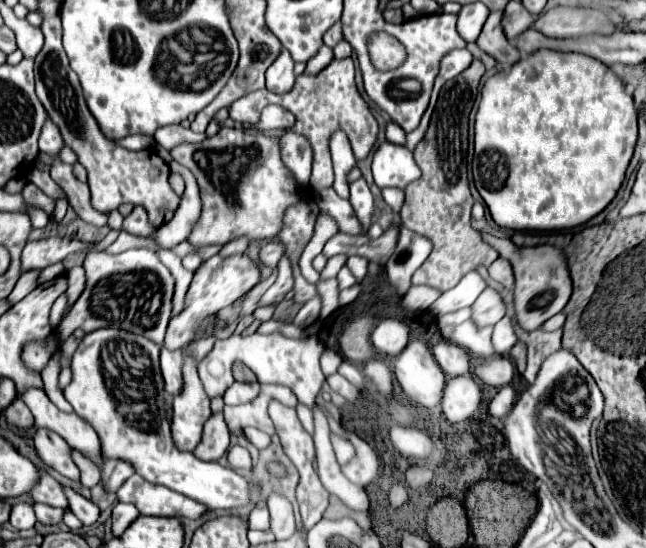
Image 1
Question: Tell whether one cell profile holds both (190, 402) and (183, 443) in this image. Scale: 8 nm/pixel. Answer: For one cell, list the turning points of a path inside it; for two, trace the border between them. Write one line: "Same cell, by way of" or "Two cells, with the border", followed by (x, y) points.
Same cell, by way of (183, 434)

